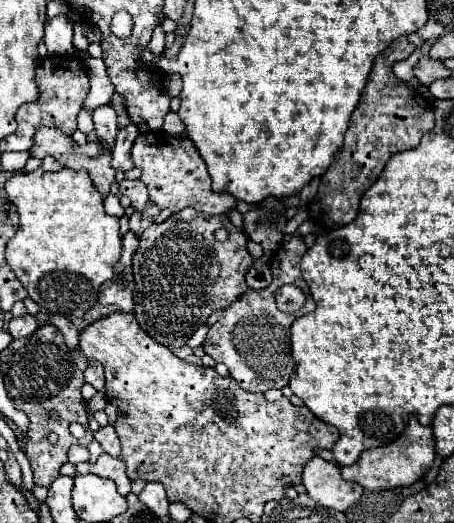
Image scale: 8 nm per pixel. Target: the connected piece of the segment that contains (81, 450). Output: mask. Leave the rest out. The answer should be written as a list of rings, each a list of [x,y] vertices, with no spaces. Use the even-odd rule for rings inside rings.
[[[71,446],[69,448],[69,462],[79,464],[79,462],[87,462],[89,460],[89,450],[85,446]]]

